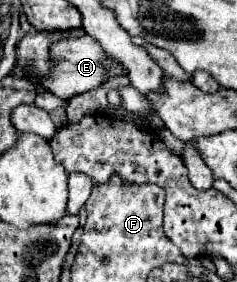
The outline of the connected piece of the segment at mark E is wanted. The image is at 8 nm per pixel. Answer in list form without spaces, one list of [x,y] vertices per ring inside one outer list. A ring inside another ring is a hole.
[[[83,34],[79,38],[71,36],[69,40],[55,44],[55,48],[51,48],[51,56],[57,60],[57,64],[51,70],[51,76],[47,80],[43,80],[43,86],[59,98],[73,98],[77,94],[99,88],[109,78],[127,74],[127,68],[121,66],[119,62],[115,62],[113,58],[107,58],[103,48],[99,48],[99,42],[87,34]]]

